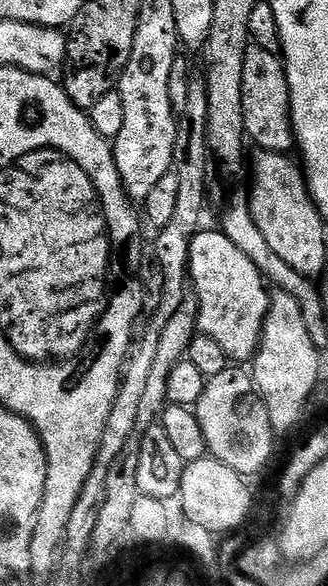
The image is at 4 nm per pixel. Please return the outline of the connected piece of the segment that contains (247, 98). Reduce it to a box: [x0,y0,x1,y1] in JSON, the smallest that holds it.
[243,44,295,154]

